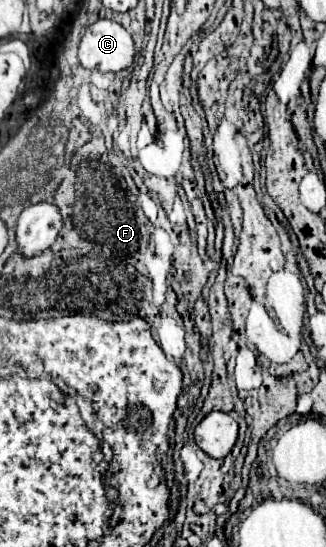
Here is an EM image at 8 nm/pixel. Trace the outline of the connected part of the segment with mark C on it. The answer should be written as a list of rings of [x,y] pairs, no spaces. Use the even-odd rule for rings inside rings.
[[[102,18],[90,24],[80,40],[78,58],[84,68],[120,72],[134,62],[134,42],[124,26]]]

